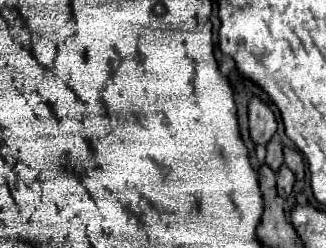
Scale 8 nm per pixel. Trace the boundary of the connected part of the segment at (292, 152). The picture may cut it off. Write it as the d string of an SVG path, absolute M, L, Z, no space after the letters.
M285 148L285 166L295 174L297 180L305 178L305 164L303 164L303 156L295 150L295 148Z

